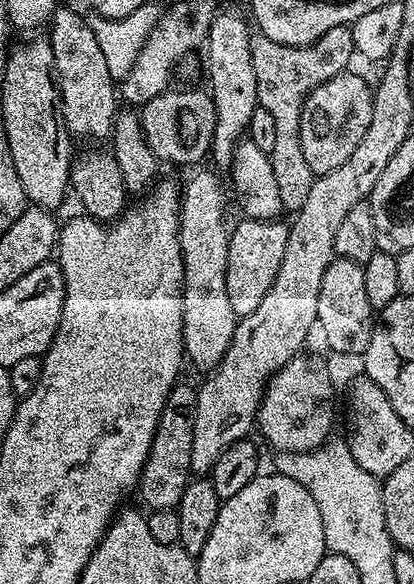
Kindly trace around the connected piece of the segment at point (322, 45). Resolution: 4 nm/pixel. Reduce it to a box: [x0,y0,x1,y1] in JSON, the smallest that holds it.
[263,27,355,213]

